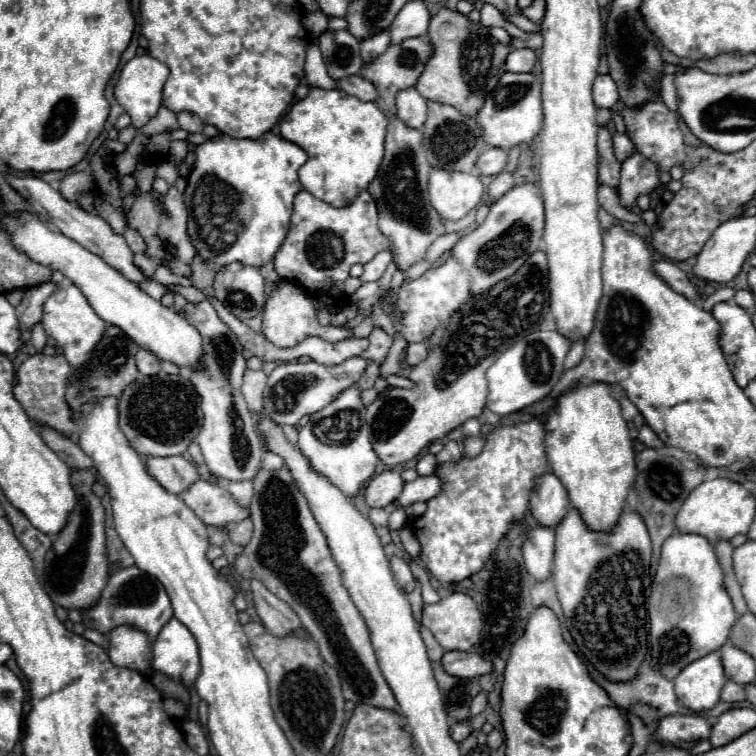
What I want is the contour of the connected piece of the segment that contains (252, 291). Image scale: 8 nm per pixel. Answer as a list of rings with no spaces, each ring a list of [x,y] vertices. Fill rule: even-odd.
[[[234,262],[222,268],[214,280],[216,298],[242,322],[262,312],[266,294],[258,268]]]

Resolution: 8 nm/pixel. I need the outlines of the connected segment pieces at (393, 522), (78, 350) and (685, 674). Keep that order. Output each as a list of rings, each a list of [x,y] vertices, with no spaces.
[[[396,508],[392,514],[390,514],[390,530],[400,530],[404,526],[408,518],[408,512],[404,508]]]
[[[68,284],[66,288],[56,290],[44,304],[44,318],[42,324],[46,328],[46,334],[52,336],[56,340],[56,344],[62,346],[66,360],[70,362],[72,368],[82,370],[88,364],[88,358],[92,354],[92,350],[98,346],[104,330],[106,330],[106,322],[92,310],[92,306],[88,304],[86,296],[80,292],[80,288],[76,284]]]
[[[710,652],[690,662],[676,678],[674,688],[678,700],[694,710],[710,710],[718,700],[722,686],[726,684],[720,652]]]

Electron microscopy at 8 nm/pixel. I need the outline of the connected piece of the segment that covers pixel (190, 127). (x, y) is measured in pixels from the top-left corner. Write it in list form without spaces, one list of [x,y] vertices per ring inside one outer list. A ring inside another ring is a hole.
[[[180,112],[178,114],[178,124],[180,124],[182,130],[186,130],[190,134],[202,132],[202,128],[204,128],[204,122],[196,114],[192,114],[192,112]]]

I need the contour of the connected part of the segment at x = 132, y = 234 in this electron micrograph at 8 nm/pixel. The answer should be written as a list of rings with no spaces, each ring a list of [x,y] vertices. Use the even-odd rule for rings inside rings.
[[[126,224],[126,230],[124,230],[124,240],[128,242],[128,246],[130,246],[130,250],[132,252],[146,252],[146,246],[144,246],[144,240],[142,240],[142,236],[134,230],[134,228],[130,228],[128,224]]]

